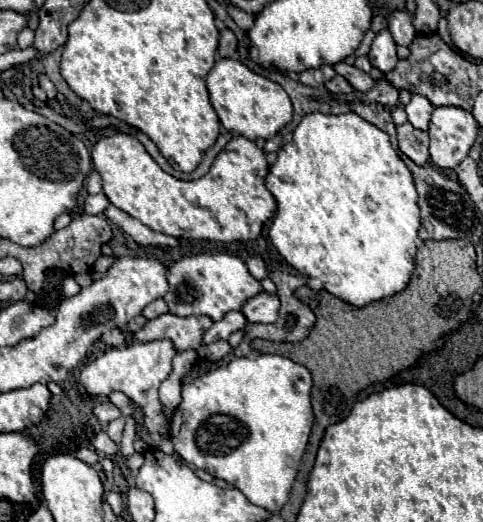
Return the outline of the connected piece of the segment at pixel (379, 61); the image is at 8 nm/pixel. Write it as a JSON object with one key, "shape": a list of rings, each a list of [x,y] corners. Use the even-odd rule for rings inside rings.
{"shape":[[[380,31],[376,33],[376,39],[372,41],[370,53],[368,53],[370,63],[380,69],[382,73],[388,73],[396,67],[398,57],[396,57],[396,43],[390,35],[390,31]]]}

